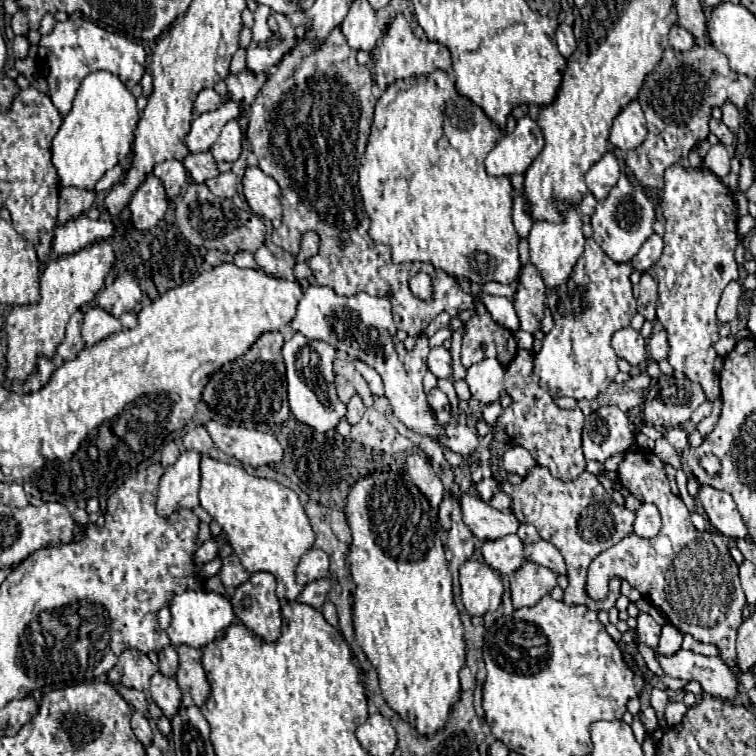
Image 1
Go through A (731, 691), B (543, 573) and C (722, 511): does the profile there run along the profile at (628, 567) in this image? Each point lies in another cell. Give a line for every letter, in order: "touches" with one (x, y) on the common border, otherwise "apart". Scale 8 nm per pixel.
A: touches (726, 664)
B: apart
C: touches (722, 534)

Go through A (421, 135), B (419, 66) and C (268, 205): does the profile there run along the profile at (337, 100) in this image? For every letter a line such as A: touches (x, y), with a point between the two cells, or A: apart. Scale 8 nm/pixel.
A: touches (369, 217)
B: touches (372, 73)
C: touches (279, 189)

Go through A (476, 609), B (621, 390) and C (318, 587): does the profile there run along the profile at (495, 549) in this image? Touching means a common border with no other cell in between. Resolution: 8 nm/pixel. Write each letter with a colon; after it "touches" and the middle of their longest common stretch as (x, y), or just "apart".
A: touches (490, 566)
B: apart
C: apart

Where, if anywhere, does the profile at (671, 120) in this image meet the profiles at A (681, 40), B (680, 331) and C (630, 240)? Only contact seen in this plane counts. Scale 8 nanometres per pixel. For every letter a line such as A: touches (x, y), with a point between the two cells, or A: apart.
A: touches (682, 51)
B: touches (663, 174)
C: touches (634, 180)

